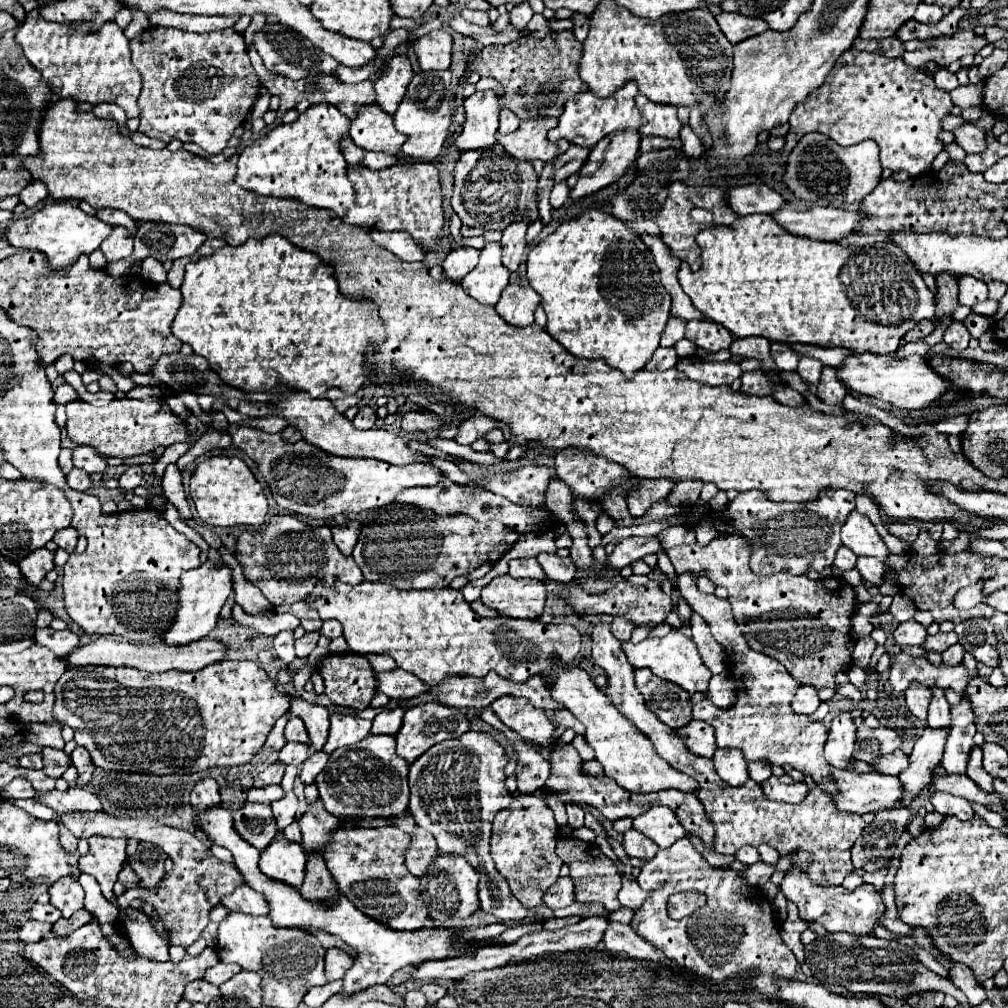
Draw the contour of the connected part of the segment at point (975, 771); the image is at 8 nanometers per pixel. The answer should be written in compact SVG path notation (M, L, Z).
M973 746L971 752L969 752L969 764L967 764L967 776L971 780L975 780L983 790L993 790L993 784L991 784L991 776L985 772L983 764L981 764L981 758L983 758L983 752L979 746Z

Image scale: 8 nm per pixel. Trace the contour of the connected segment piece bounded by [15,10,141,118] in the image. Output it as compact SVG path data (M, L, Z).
M37 10L27 12L23 26L17 30L15 40L21 44L27 60L41 72L47 84L57 78L57 96L75 98L77 102L115 102L127 114L127 118L139 116L137 98L141 90L141 74L131 64L129 40L115 22L105 22L97 32L89 30L89 24L55 24L41 18Z

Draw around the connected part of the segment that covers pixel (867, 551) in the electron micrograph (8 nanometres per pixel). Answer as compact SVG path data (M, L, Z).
M853 510L843 528L841 528L841 542L855 554L855 556L873 556L877 560L885 560L889 556L887 546L883 544L881 536L877 534L871 520L857 510Z

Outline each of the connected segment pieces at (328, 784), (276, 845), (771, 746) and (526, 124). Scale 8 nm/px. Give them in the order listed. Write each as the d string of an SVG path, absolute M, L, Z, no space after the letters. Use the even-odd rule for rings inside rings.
M369 734L353 746L337 748L315 784L325 808L337 818L399 816L409 804L407 768L409 764L395 752L395 736Z
M277 836L261 852L259 868L265 876L299 888L305 872L305 850L301 844L295 844Z
M683 572L677 576L677 586L687 604L703 616L709 624L713 638L723 644L729 656L729 670L737 686L737 700L729 708L717 708L709 698L693 706L693 718L703 720L715 728L715 738L719 748L739 748L745 754L747 762L769 762L769 764L789 764L791 768L809 774L817 788L821 788L829 798L837 796L837 786L831 776L833 766L825 760L825 724L813 722L807 714L795 714L791 708L793 692L799 690L801 682L797 682L781 662L755 652L749 648L745 636L741 634L737 622L731 614L731 604L727 600L719 600L713 594L699 592L695 584L693 572Z
M529 118L523 120L521 126L511 132L511 134L499 134L497 132L497 142L511 154L513 158L519 160L543 160L549 162L551 158L557 158L563 154L571 144L561 140L559 144L549 142L547 132L557 126L557 118Z

